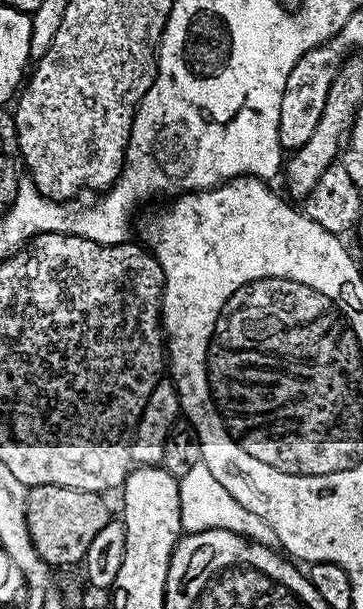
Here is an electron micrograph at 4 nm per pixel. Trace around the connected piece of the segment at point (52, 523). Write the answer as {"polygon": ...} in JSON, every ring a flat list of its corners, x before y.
{"polygon":[[36,486,26,493,26,521,28,534,40,558,51,566,57,564,81,565,88,554,88,546,96,534,110,523,112,513,106,505,107,497,97,492,72,490,68,486]]}

